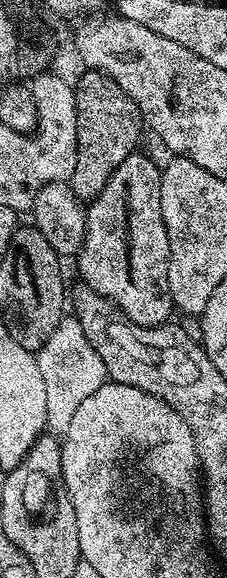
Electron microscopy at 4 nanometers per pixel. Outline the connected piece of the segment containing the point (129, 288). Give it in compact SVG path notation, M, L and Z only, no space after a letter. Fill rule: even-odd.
M136 152L127 157L127 164L117 173L125 180L125 198L129 200L131 210L131 254L127 256L127 264L107 264L105 242L101 244L99 222L95 222L97 216L87 216L83 246L77 255L79 274L83 277L80 279L82 285L93 288L93 292L119 306L129 320L142 326L161 326L173 314L167 275L167 259L171 257L169 236L161 216L161 170L158 165L155 167L153 159ZM117 270L127 270L127 274L119 276Z

